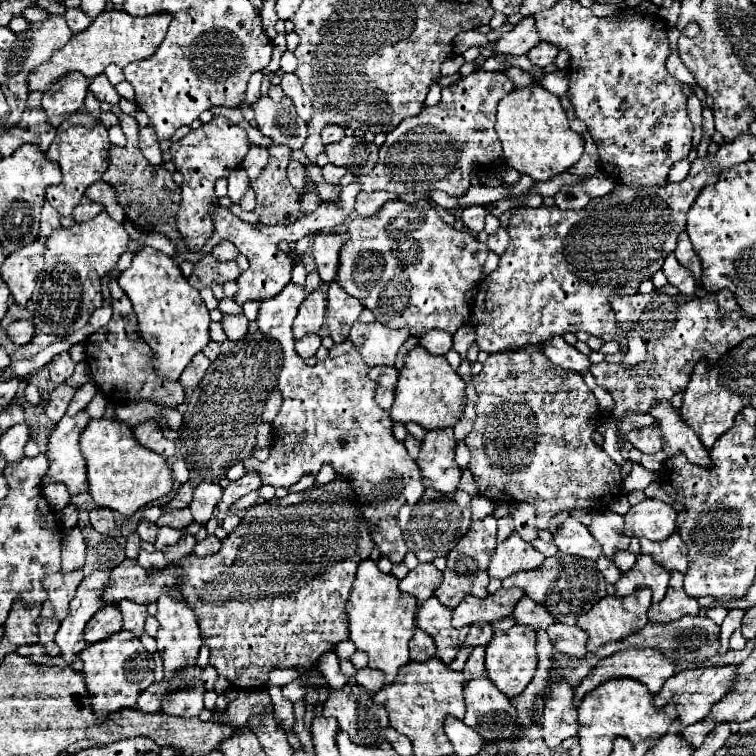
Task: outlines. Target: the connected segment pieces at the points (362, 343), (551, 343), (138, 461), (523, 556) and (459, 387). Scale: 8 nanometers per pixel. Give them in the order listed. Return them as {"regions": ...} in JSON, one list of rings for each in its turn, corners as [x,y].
{"regions":[[[[355,322],[349,340],[355,344],[367,366],[395,366],[399,348],[409,338],[409,328],[389,328],[379,322]]],[[[553,336],[551,340],[547,340],[545,344],[539,346],[543,350],[543,354],[557,366],[565,368],[565,370],[573,370],[573,372],[581,372],[587,370],[591,366],[589,358],[581,352],[577,352],[573,346],[569,346],[561,336]]],[[[89,420],[87,428],[81,434],[81,452],[87,462],[87,478],[89,478],[89,494],[93,500],[109,510],[115,510],[123,516],[131,516],[139,508],[145,508],[157,498],[163,498],[173,488],[173,472],[157,452],[143,448],[129,424],[119,420]]],[[[515,532],[509,536],[505,542],[501,542],[493,554],[493,560],[489,564],[489,576],[491,578],[507,578],[517,572],[527,572],[527,570],[539,570],[543,564],[545,556],[537,552],[529,542],[521,540],[519,534]]],[[[415,346],[413,350],[409,350],[395,386],[395,404],[391,408],[393,422],[415,422],[427,432],[437,428],[449,428],[457,424],[465,404],[465,382],[449,366],[445,356],[433,356],[423,346]]]]}

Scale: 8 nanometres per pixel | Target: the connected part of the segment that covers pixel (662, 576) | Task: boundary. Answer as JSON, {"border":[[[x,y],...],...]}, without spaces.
{"border":[[[641,554],[635,566],[629,572],[621,574],[621,578],[615,584],[615,590],[617,596],[625,596],[639,588],[651,588],[653,602],[661,602],[667,592],[667,584],[669,584],[669,572],[665,572],[665,568],[655,564],[651,556]]]}

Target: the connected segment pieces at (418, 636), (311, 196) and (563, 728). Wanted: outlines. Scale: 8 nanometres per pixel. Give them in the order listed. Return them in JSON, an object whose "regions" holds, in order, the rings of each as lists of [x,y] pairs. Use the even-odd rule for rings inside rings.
{"regions":[[[[421,628],[415,630],[411,642],[409,642],[409,650],[411,650],[411,660],[413,662],[427,662],[431,658],[435,658],[435,644],[433,638],[425,632],[421,632]]],[[[311,183],[311,190],[301,197],[301,212],[302,215],[306,216],[314,212],[321,204],[321,199],[317,190],[317,186]]],[[[567,680],[551,684],[551,696],[545,702],[543,740],[549,748],[557,748],[565,738],[577,734],[577,708],[573,704],[573,688]]]]}

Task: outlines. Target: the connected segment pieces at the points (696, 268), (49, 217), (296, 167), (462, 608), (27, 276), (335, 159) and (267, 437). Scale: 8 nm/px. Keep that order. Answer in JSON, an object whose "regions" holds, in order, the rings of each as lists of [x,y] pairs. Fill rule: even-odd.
{"regions":[[[[681,232],[681,234],[679,234],[675,258],[679,260],[679,264],[683,264],[685,268],[689,268],[697,280],[701,278],[701,264],[699,264],[697,254],[693,252],[693,246],[691,246],[691,240],[689,240],[687,232]]],[[[45,202],[41,208],[41,232],[39,232],[39,236],[47,238],[55,228],[59,228],[61,226],[59,218],[61,218],[59,212],[55,212],[55,208],[49,202]]],[[[289,160],[287,176],[289,176],[291,186],[293,186],[297,192],[301,192],[301,188],[305,186],[305,166],[303,166],[299,160]]],[[[501,588],[497,594],[487,596],[485,600],[477,600],[475,596],[469,596],[453,610],[453,626],[463,628],[479,622],[495,622],[501,618],[507,618],[513,614],[515,604],[525,596],[521,588]]],[[[33,242],[17,252],[13,256],[7,256],[1,268],[1,278],[9,286],[15,304],[27,306],[37,278],[43,272],[43,250],[45,246],[41,242]]],[[[345,136],[341,142],[329,144],[325,148],[331,164],[347,166],[347,170],[355,176],[369,174],[373,170],[377,164],[377,152],[379,148],[375,144],[369,144],[359,136]]],[[[262,421],[261,424],[258,426],[258,433],[254,451],[258,450],[259,448],[268,447],[271,443],[272,436],[273,436],[272,426],[267,422]]]]}

